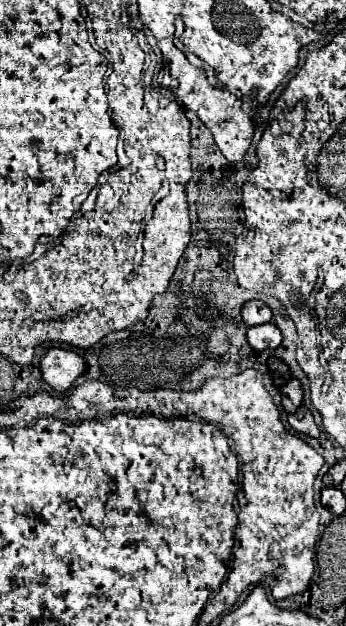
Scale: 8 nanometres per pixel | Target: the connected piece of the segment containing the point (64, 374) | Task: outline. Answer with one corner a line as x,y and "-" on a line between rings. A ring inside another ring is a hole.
48,348
40,356
40,370
42,370
42,378
54,390
64,392
84,372
84,360
72,350

